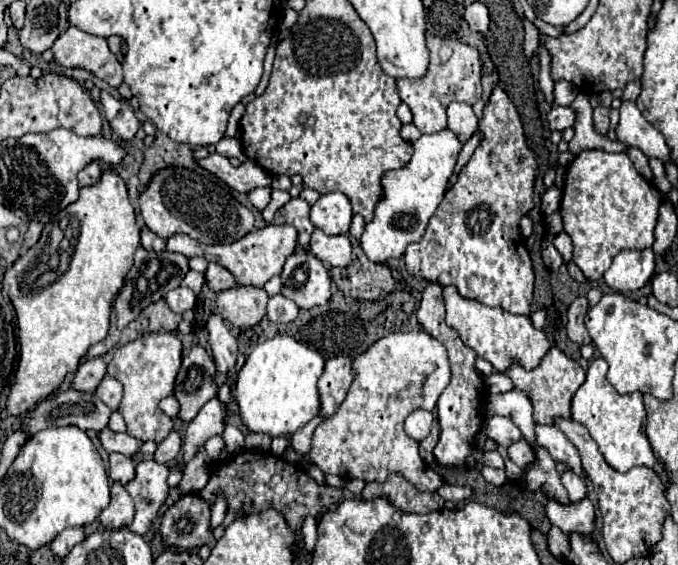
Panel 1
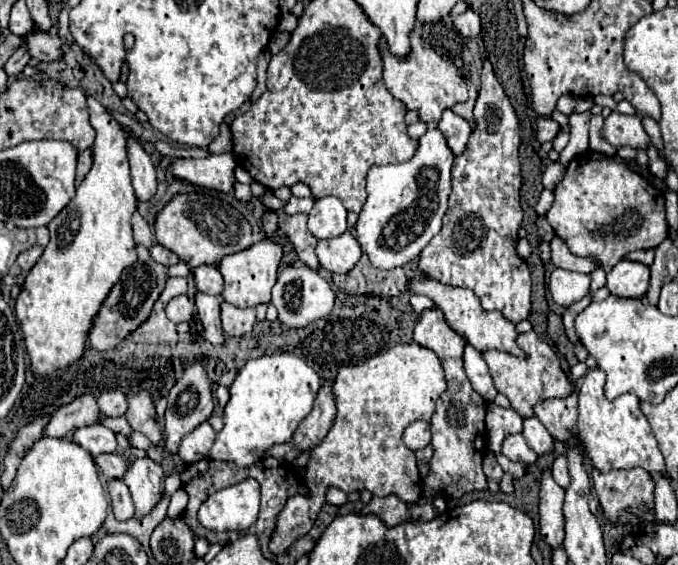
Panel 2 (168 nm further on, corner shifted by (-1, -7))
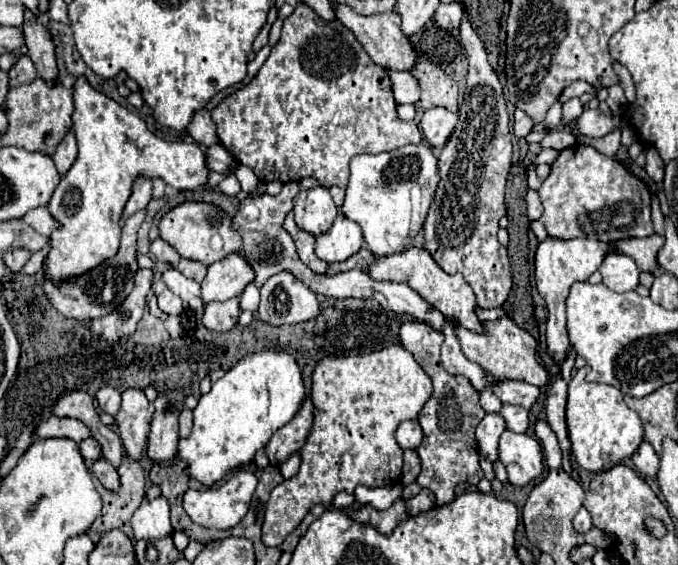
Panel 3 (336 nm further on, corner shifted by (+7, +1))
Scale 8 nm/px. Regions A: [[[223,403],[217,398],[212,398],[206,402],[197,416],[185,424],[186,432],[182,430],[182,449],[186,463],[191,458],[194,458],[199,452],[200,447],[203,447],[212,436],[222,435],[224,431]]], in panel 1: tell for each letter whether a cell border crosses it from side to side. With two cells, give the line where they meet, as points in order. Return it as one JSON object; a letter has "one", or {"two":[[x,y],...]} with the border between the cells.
{"A":"one"}

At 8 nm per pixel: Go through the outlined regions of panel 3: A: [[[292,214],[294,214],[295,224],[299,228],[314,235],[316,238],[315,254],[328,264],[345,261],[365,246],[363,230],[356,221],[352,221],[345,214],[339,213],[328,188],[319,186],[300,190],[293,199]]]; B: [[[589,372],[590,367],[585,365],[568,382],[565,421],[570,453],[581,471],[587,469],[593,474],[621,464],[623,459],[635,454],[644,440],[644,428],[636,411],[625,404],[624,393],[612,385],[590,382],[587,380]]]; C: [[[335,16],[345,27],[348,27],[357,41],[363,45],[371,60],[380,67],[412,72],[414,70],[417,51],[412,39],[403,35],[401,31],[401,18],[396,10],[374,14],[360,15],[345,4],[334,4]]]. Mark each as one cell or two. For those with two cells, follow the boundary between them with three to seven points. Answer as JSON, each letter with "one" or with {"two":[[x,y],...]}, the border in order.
{"A":{"two":[[339,213],[329,228],[316,238]]},"B":"one","C":"one"}

